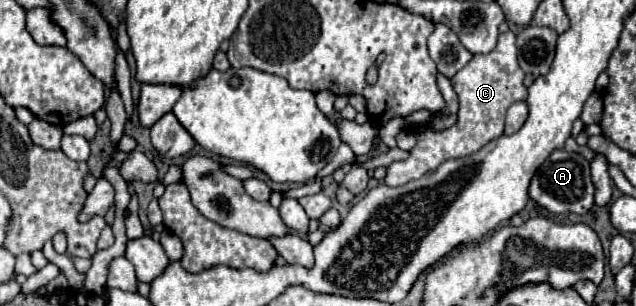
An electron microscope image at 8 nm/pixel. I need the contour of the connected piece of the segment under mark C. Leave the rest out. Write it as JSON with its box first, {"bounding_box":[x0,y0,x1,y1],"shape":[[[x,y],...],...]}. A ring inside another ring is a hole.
{"bounding_box":[385,32,527,186],"shape":[[[505,32],[499,36],[499,42],[493,52],[489,54],[475,54],[473,60],[459,70],[459,74],[453,76],[451,84],[459,96],[459,122],[445,132],[423,132],[419,134],[419,140],[415,148],[411,150],[411,156],[403,162],[393,162],[387,168],[385,184],[387,186],[401,186],[409,180],[421,178],[423,174],[439,168],[449,158],[461,158],[467,154],[477,152],[487,142],[499,138],[503,134],[503,122],[505,112],[513,102],[527,98],[527,88],[523,86],[523,70],[517,64],[517,46],[515,46],[515,34]]]}

